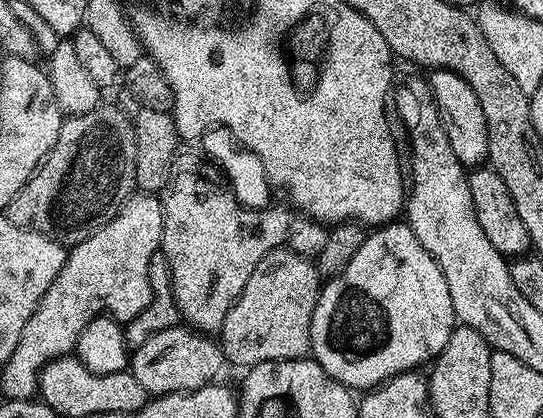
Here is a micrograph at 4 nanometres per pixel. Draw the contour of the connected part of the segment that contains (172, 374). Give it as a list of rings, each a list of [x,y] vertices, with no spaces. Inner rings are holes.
[[[179,323],[152,335],[139,349],[133,350],[128,372],[144,387],[147,394],[161,395],[163,393],[191,393],[200,387],[217,382],[218,372],[224,366],[221,344],[213,336],[199,333],[197,329],[191,329],[185,324]]]

